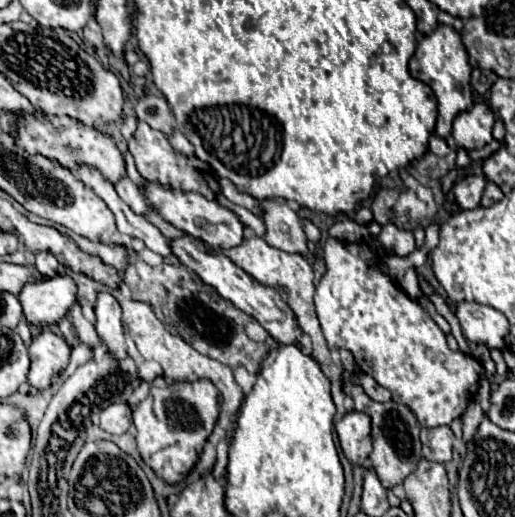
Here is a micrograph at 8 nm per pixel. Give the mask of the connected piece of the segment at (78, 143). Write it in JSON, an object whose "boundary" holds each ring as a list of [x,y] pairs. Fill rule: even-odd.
{"boundary":[[[46,116],[46,118],[26,118],[18,124],[18,146],[26,148],[26,152],[40,152],[58,160],[66,168],[74,168],[78,160],[86,160],[86,164],[98,168],[110,182],[118,180],[118,176],[126,174],[124,158],[118,152],[114,140],[106,134],[96,132],[94,128],[86,128],[84,124],[70,120],[68,116]]]}

